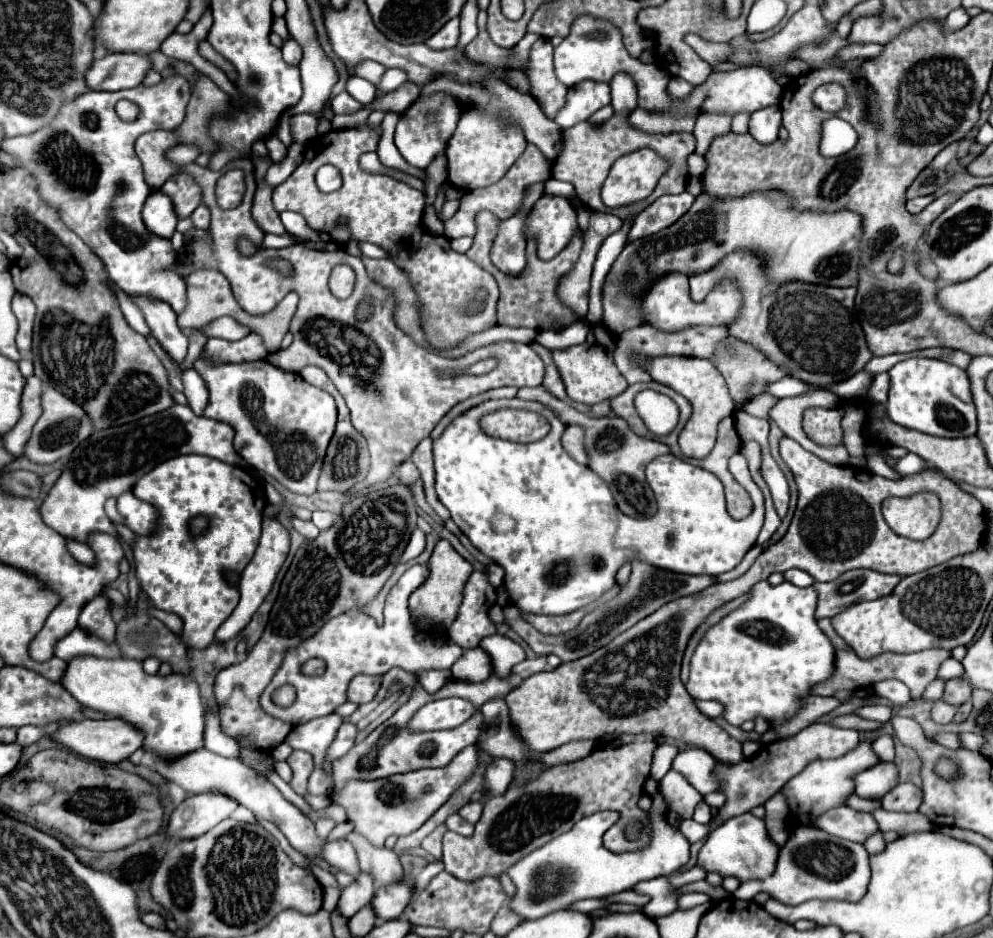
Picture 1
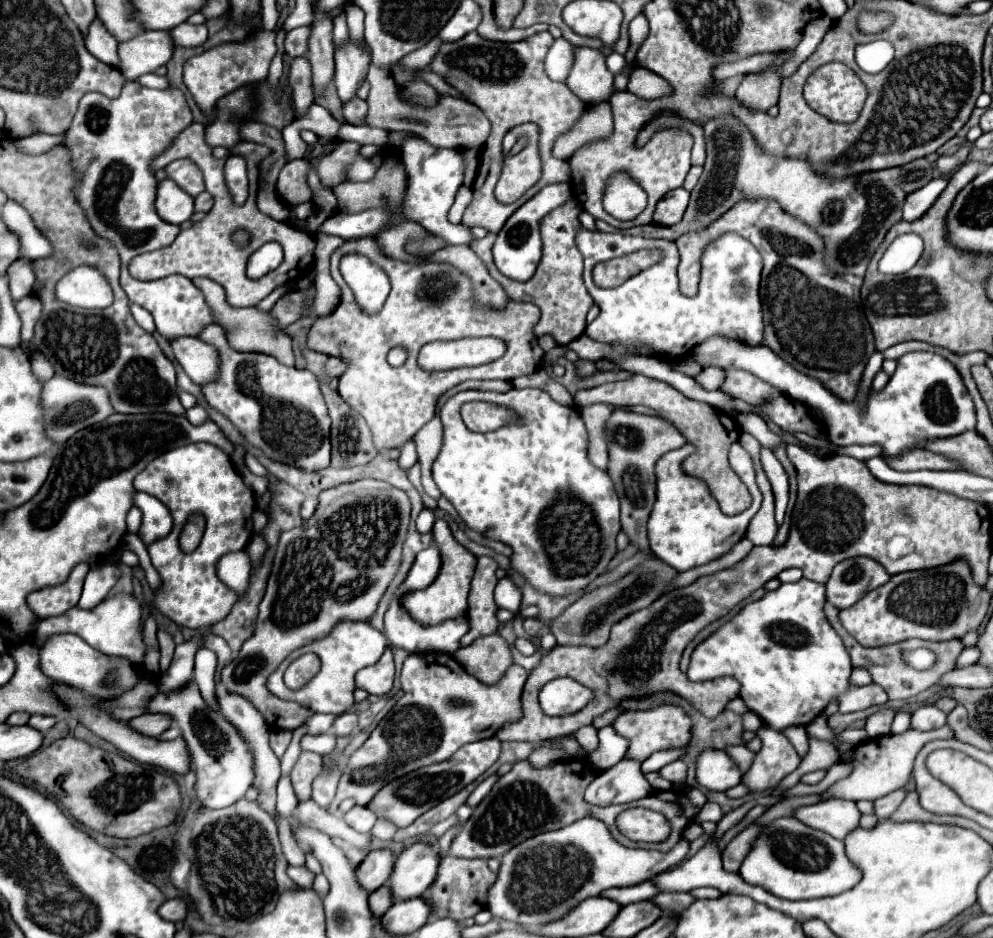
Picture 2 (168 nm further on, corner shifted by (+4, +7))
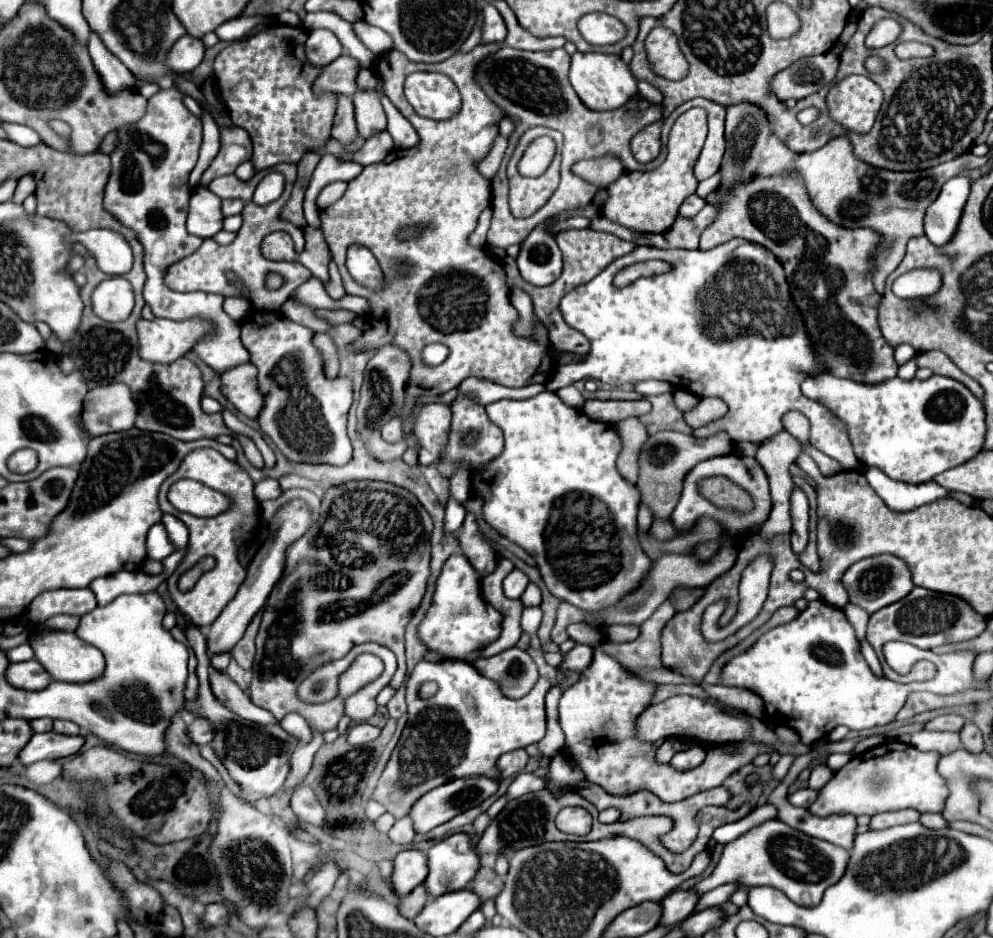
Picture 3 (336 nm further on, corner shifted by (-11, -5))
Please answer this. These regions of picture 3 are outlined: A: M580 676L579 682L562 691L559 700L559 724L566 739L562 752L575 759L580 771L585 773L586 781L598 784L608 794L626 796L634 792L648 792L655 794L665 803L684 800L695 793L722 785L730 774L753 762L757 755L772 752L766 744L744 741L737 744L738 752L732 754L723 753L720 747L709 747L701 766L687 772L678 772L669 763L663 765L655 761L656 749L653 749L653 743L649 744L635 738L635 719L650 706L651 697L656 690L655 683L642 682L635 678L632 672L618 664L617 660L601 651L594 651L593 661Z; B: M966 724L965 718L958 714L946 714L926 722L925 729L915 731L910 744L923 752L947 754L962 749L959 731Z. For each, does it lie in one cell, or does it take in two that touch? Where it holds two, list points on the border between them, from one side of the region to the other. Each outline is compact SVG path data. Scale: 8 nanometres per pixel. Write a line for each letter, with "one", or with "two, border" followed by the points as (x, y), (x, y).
A: one
B: two, border (925, 729), (948, 730), (958, 733)

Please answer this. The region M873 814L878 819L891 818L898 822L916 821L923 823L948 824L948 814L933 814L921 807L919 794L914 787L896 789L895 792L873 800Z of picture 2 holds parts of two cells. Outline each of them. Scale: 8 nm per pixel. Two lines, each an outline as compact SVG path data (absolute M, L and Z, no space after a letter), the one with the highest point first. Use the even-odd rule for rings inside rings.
M914 787L908 788L904 801L900 803L897 810L891 816L892 820L898 822L916 821L923 823L948 824L950 816L948 814L933 814L921 807L919 802L919 794Z
M908 788L896 789L895 792L883 798L873 800L873 814L878 817L878 819L891 818L894 811L900 806L900 803L904 801L907 791Z

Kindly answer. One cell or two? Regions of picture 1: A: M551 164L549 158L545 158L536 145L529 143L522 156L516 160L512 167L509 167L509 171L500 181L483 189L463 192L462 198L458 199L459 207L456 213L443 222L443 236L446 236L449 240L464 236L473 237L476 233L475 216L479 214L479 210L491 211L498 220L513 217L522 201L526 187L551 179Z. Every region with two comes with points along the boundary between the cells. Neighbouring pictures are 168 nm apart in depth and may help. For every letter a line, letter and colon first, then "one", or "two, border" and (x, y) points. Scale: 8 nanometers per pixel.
A: one

